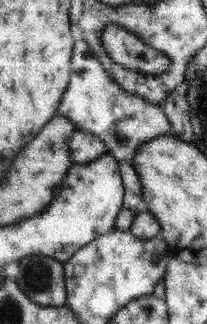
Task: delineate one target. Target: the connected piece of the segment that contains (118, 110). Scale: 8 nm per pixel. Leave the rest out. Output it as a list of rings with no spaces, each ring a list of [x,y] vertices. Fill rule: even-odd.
[[[83,38],[74,40],[71,64],[69,83],[56,114],[71,120],[77,131],[99,137],[107,145],[108,154],[115,160],[131,161],[139,145],[165,133],[173,134],[172,125],[161,106],[144,101],[141,96],[123,90],[107,74],[103,64],[93,56],[91,48]]]

